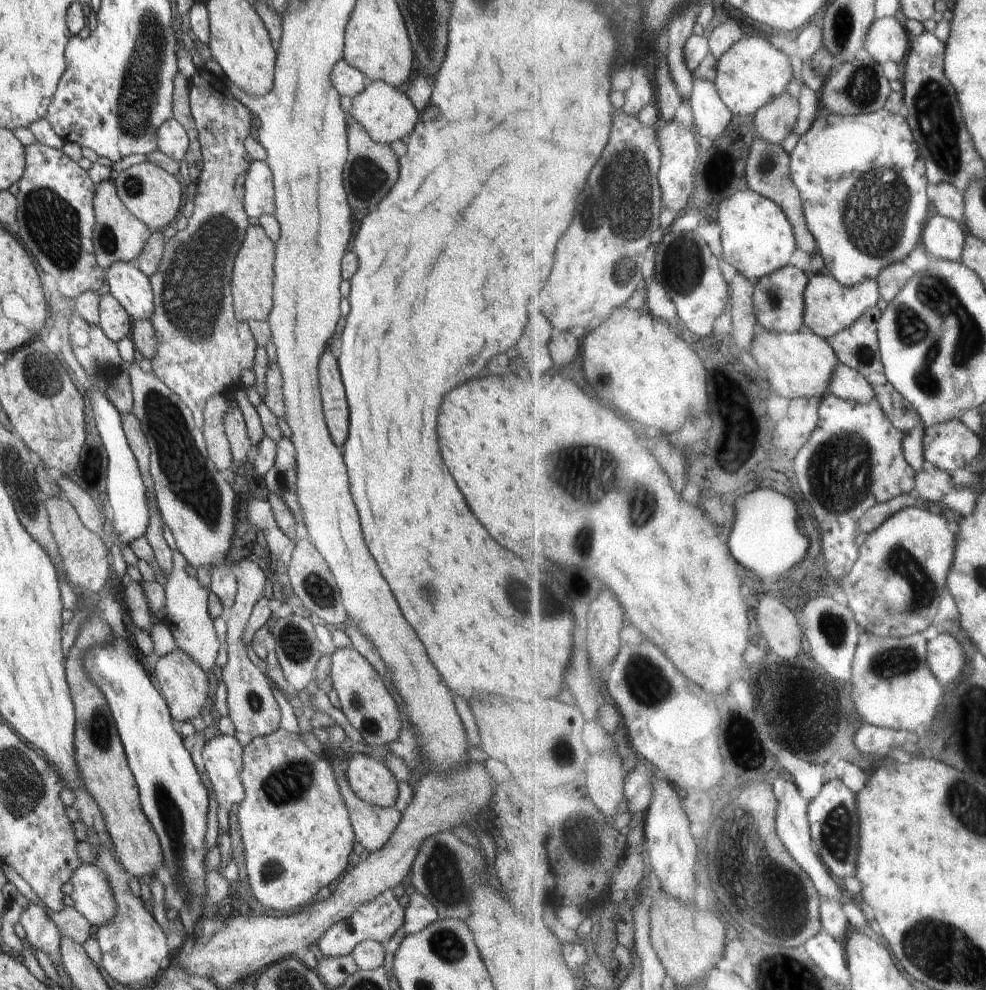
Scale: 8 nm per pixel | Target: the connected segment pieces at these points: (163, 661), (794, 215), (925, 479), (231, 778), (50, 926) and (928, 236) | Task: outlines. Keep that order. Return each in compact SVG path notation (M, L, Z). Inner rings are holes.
M175 650L165 657L159 658L150 669L154 684L167 703L171 718L177 721L188 722L200 717L202 708L208 697L208 674L194 660L182 650Z
M756 138L747 164L748 183L746 186L755 190L758 194L771 198L787 211L788 218L791 219L792 224L795 226L799 247L804 252L814 256L814 254L820 253L820 244L816 240L816 236L812 234L810 226L808 226L803 195L800 192L799 186L795 183L791 164L791 154L786 152L780 144L770 144L770 142L762 140L762 138Z
M926 461L926 466L918 471L916 491L921 499L928 502L940 502L954 488L954 476L934 466L930 461Z
M219 735L208 740L202 750L206 773L218 796L219 833L228 832L228 812L245 796L239 775L242 771L243 748L235 736Z
M30 901L30 906L26 906L28 910L24 912L24 914L20 914L19 923L24 927L26 931L26 944L33 950L39 950L48 955L48 957L52 960L52 962L58 962L62 968L64 966L61 964L61 950L60 950L60 938L61 934L59 933L58 927L54 924L54 921L48 916L48 912L46 912L46 908L42 906L42 904L34 904L34 902Z
M935 210L926 226L923 242L937 259L962 260L968 235L958 220L946 218Z

